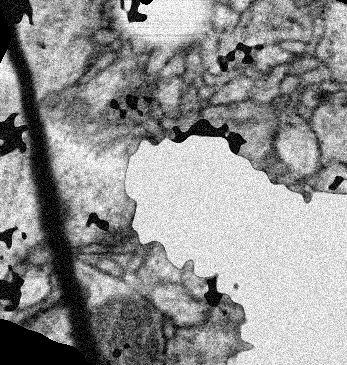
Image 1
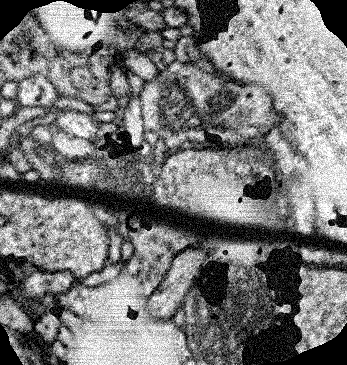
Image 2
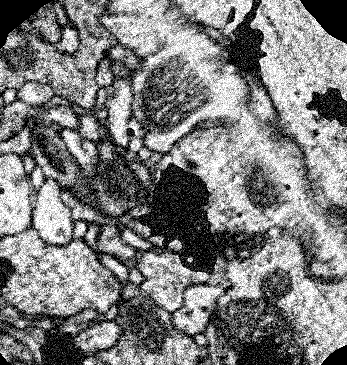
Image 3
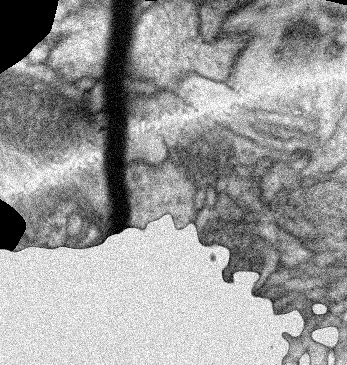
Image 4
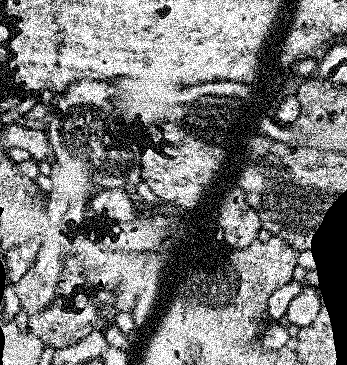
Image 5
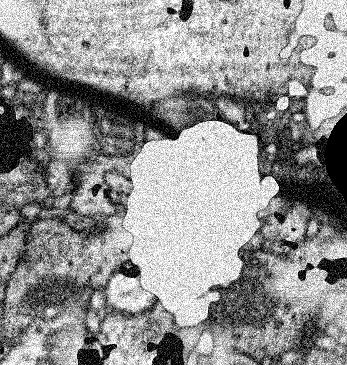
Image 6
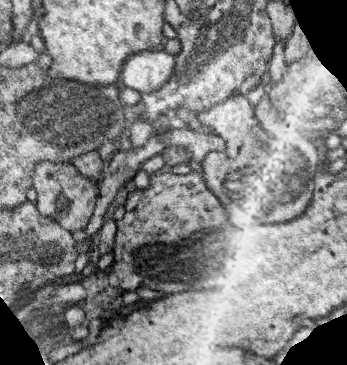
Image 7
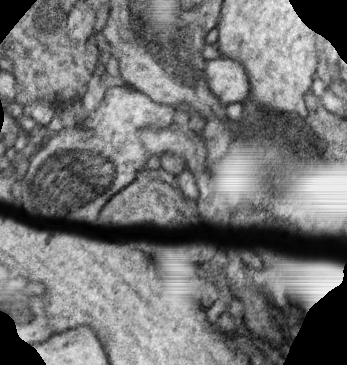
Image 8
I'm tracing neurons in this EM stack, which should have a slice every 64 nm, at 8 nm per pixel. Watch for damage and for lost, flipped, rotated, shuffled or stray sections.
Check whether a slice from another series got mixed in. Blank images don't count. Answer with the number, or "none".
none

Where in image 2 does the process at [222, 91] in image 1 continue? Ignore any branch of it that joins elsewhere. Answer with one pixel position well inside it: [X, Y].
[77, 125]

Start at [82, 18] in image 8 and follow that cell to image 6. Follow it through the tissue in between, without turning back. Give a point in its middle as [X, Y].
[1, 223]

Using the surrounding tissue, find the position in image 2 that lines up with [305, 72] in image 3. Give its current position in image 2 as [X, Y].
[312, 95]

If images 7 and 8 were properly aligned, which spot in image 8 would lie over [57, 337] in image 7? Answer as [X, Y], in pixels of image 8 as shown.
[248, 336]

